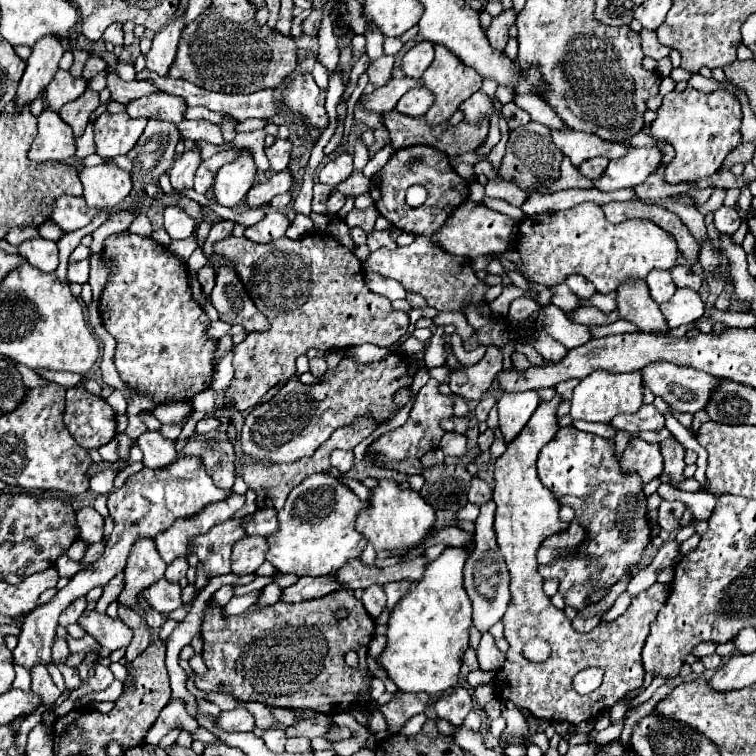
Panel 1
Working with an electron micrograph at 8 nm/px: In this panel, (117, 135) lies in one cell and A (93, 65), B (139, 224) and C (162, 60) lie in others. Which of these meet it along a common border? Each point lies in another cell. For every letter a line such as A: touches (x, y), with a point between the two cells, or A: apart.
A: apart
B: apart
C: apart

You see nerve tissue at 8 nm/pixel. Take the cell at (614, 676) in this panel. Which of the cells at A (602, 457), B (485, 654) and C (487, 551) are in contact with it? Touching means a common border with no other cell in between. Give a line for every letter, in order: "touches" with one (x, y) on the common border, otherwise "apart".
A: touches (537, 473)
B: touches (502, 664)
C: touches (503, 558)

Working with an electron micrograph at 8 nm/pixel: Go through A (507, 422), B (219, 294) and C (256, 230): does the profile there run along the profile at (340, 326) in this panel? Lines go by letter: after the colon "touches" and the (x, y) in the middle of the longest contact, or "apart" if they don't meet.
A: apart
B: touches (247, 294)
C: touches (260, 242)

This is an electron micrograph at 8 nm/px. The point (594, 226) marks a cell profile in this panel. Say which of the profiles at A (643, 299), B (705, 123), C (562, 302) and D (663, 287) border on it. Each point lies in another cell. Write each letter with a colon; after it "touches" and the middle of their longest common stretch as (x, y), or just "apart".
A: touches (628, 279)
B: apart
C: touches (556, 285)
D: touches (655, 269)

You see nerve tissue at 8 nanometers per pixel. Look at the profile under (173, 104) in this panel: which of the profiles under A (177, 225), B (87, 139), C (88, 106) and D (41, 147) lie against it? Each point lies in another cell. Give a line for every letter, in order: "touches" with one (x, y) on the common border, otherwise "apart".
A: apart
B: apart
C: apart
D: apart

